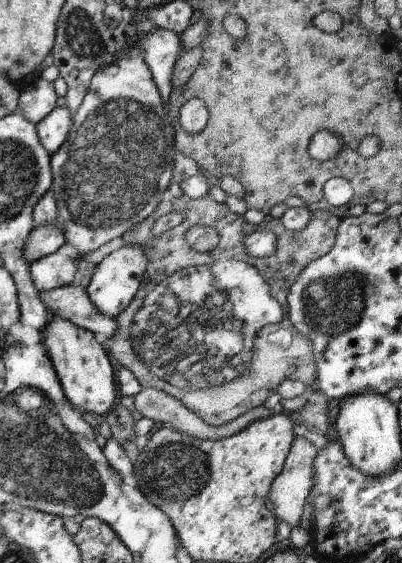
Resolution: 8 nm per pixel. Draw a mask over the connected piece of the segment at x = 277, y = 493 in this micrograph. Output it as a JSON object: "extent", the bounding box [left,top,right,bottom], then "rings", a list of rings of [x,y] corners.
{"extent":[271,437,316,528],"rings":[[[306,437],[294,440],[293,450],[285,460],[285,468],[274,482],[271,501],[280,519],[292,528],[300,525],[303,506],[314,486],[313,474],[316,445]]]}

